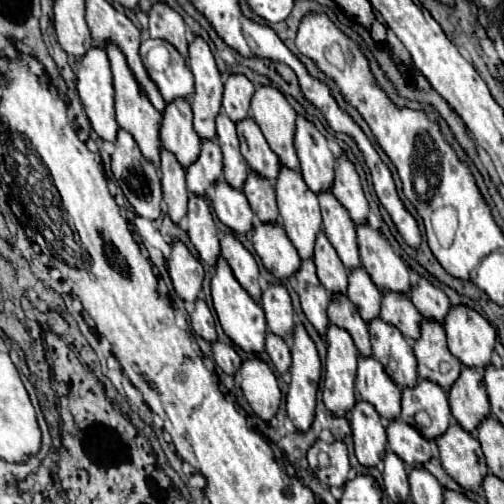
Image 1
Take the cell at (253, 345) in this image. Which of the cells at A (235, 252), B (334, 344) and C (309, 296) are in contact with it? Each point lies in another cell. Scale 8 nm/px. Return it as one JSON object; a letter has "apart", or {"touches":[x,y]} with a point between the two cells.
{"A":{"touches":[238,280]},"B":"apart","C":"apart"}

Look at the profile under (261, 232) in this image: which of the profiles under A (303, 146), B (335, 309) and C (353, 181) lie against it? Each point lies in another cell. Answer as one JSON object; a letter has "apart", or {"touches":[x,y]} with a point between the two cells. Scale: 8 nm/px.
{"A":"apart","B":"apart","C":"apart"}

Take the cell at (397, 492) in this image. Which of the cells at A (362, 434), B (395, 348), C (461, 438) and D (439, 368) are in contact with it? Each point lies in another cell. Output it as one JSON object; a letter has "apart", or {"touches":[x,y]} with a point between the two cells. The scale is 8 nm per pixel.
{"A":{"touches":[382,456]},"B":"apart","C":"apart","D":"apart"}

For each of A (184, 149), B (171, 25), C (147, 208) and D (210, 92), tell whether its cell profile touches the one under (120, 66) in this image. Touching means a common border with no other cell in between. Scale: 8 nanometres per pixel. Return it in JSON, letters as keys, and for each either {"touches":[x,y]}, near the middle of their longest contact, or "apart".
{"A":{"touches":[159,130]},"B":"apart","C":{"touches":[139,147]},"D":"apart"}

